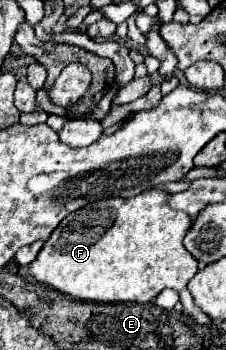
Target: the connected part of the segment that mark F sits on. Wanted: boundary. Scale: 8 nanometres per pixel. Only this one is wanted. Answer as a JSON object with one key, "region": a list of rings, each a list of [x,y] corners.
{"region":[[[153,188],[135,198],[95,200],[69,214],[29,264],[37,282],[91,302],[151,302],[161,290],[183,290],[197,274],[197,260],[189,256],[183,238],[191,216],[169,208],[169,194]]]}

